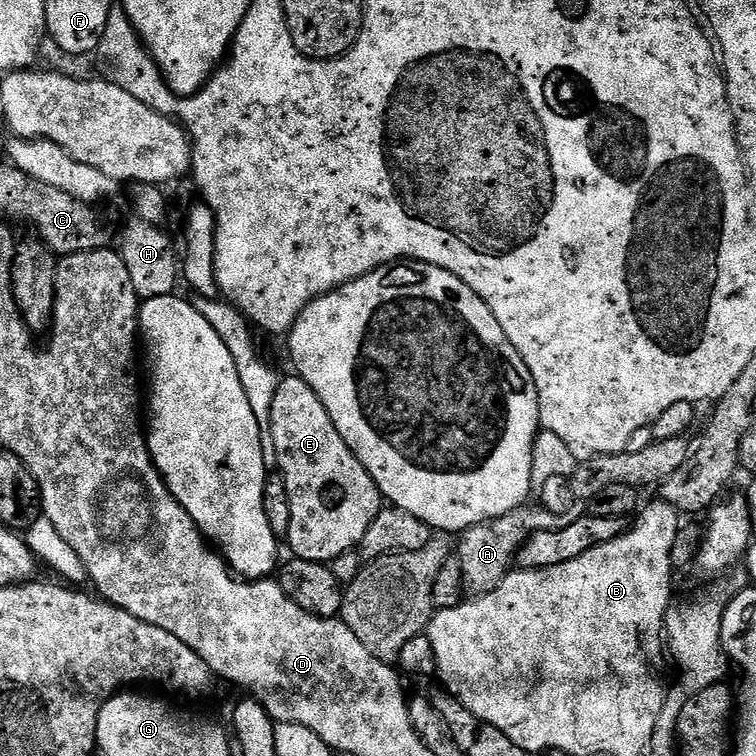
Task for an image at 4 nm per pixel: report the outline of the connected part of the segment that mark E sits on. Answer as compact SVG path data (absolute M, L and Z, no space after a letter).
M295 374L285 375L278 390L274 390L274 402L270 406L270 434L274 438L276 468L284 479L284 488L288 491L288 544L292 547L291 555L297 560L309 560L319 564L328 564L337 560L342 554L359 549L370 522L379 514L382 497L374 478L358 462L354 450L346 446L338 426L330 418L322 398Z

